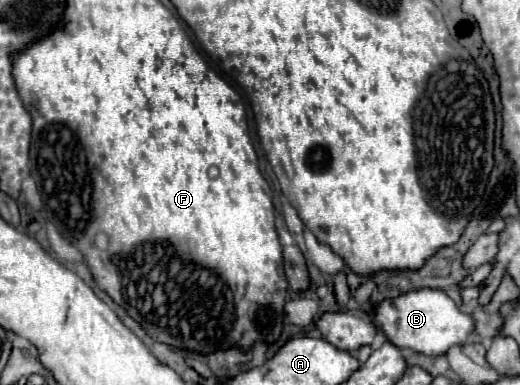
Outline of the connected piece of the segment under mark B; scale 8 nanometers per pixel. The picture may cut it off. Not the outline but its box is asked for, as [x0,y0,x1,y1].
[374,289,476,357]

